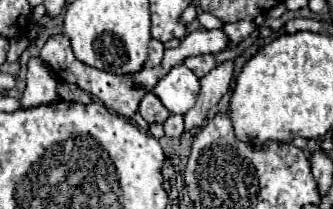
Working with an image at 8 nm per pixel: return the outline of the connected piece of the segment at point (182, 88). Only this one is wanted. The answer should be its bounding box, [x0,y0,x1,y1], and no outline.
[152,65,200,115]

